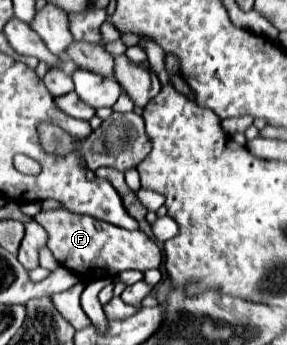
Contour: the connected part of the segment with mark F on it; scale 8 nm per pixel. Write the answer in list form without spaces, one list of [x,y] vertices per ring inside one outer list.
[[[65,207],[41,211],[35,217],[35,221],[43,225],[43,229],[49,233],[47,247],[53,253],[53,257],[63,267],[77,273],[83,283],[95,279],[111,279],[113,275],[127,269],[137,269],[137,271],[157,269],[163,261],[159,245],[153,239],[149,239],[143,231],[125,231],[107,221],[99,221],[89,215],[71,213]]]

